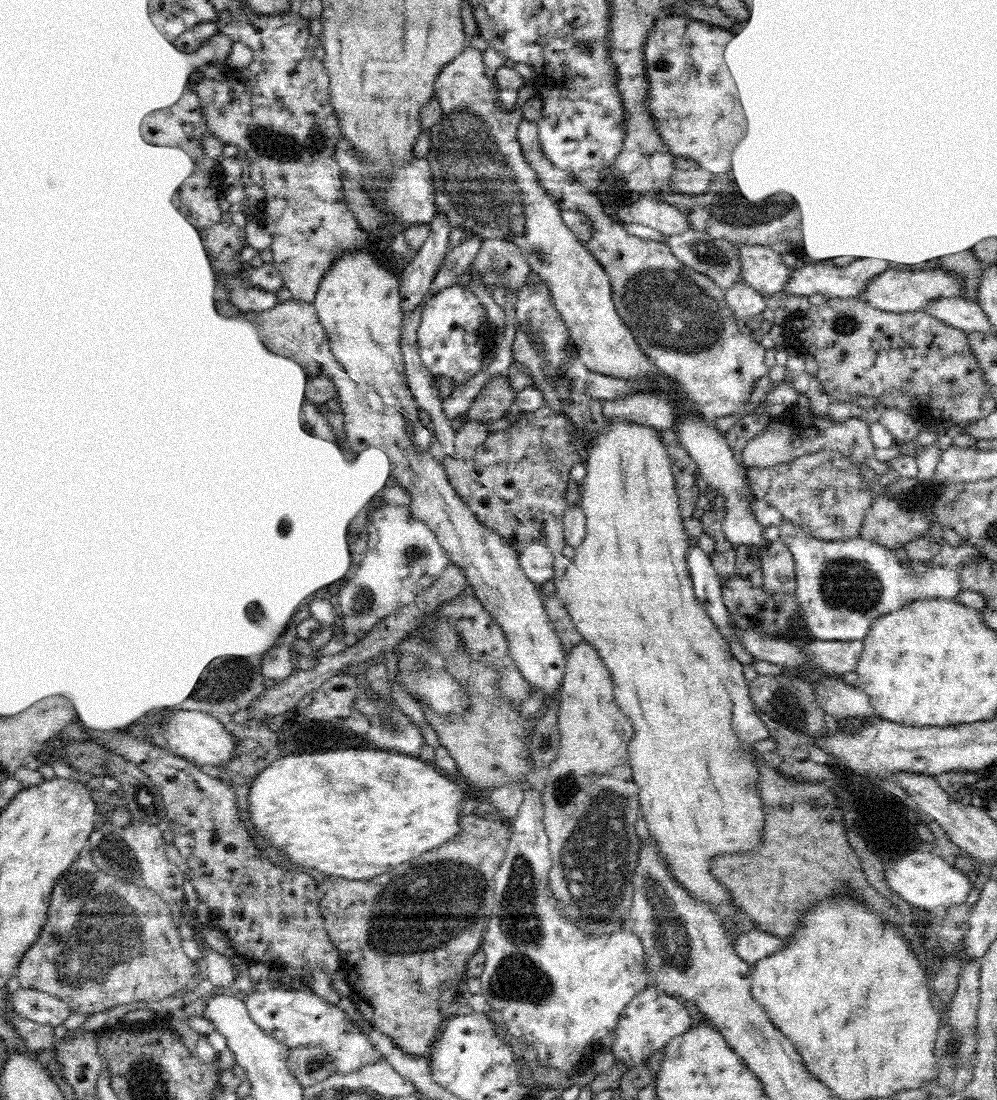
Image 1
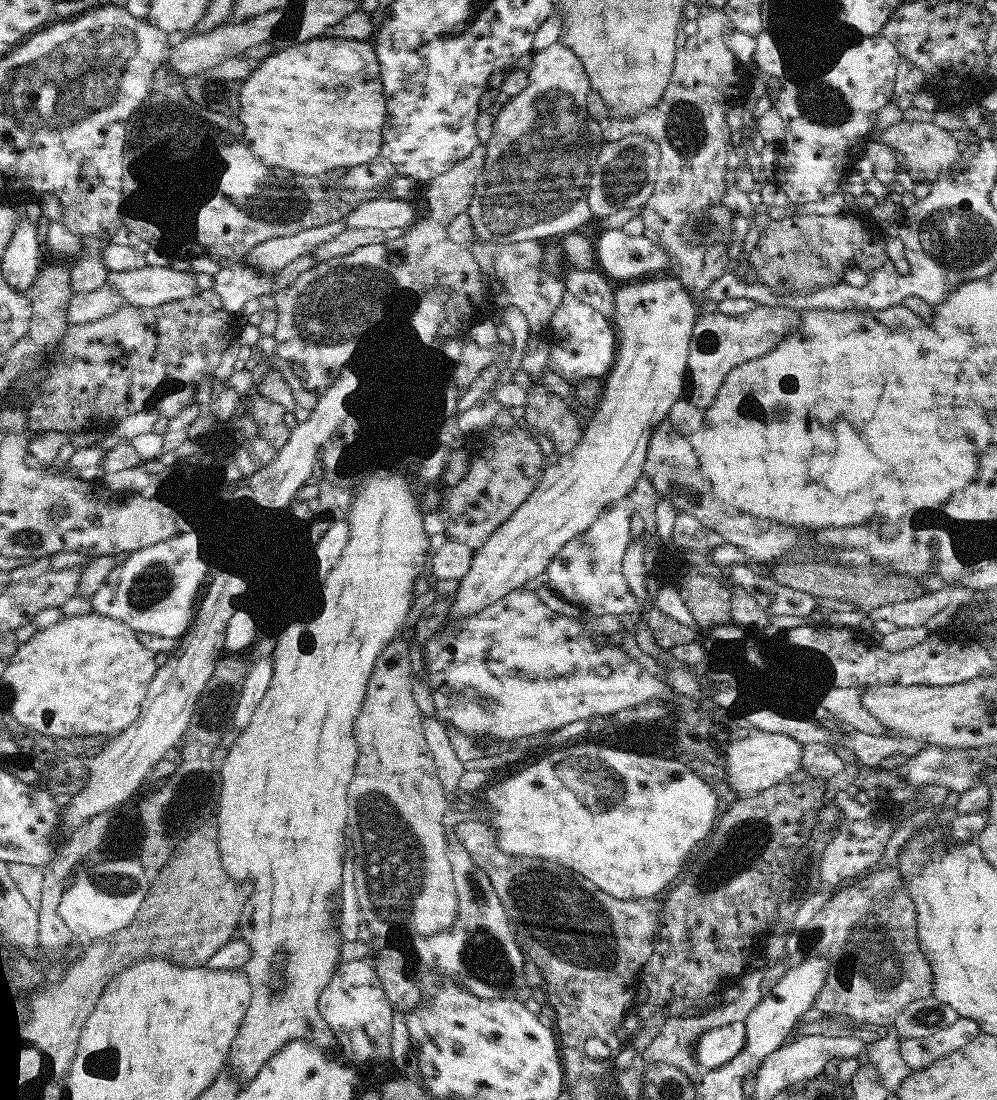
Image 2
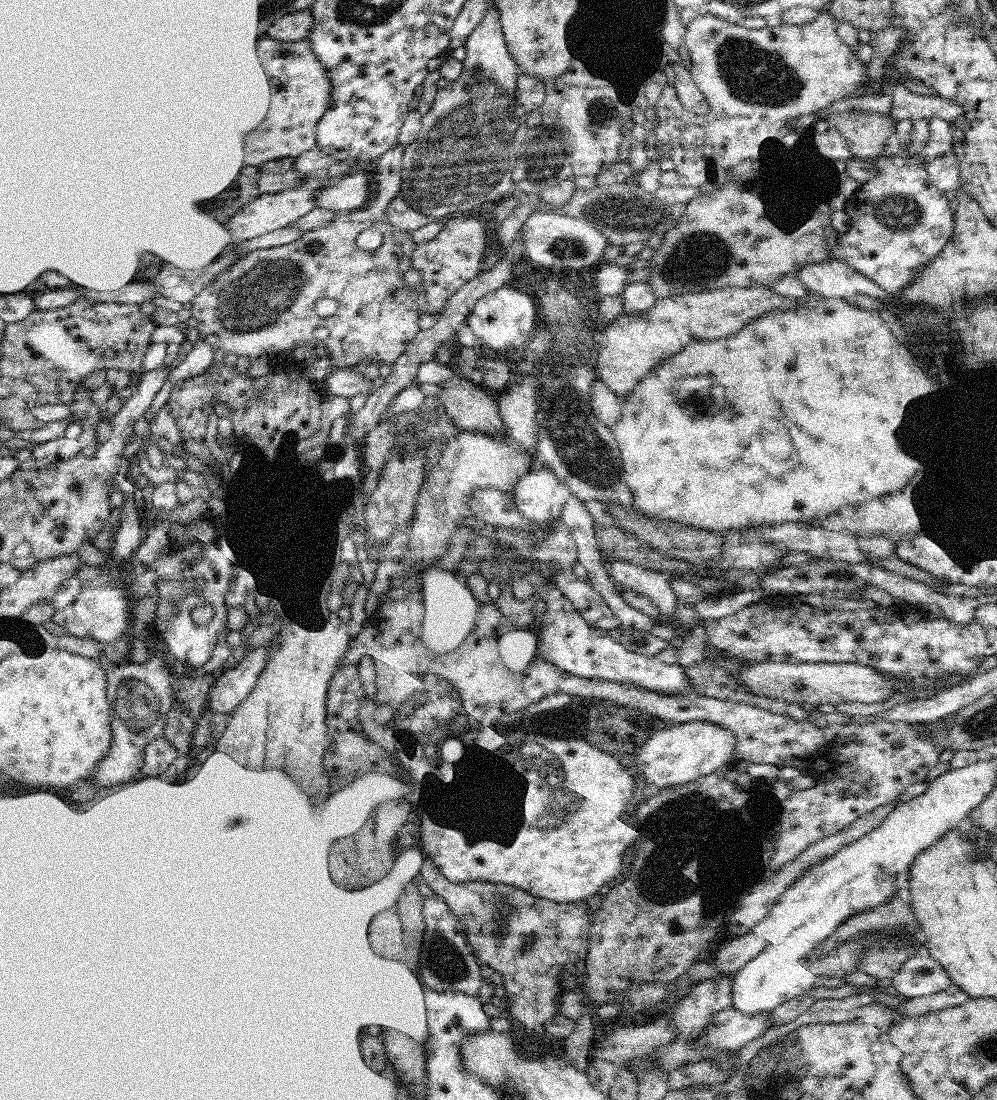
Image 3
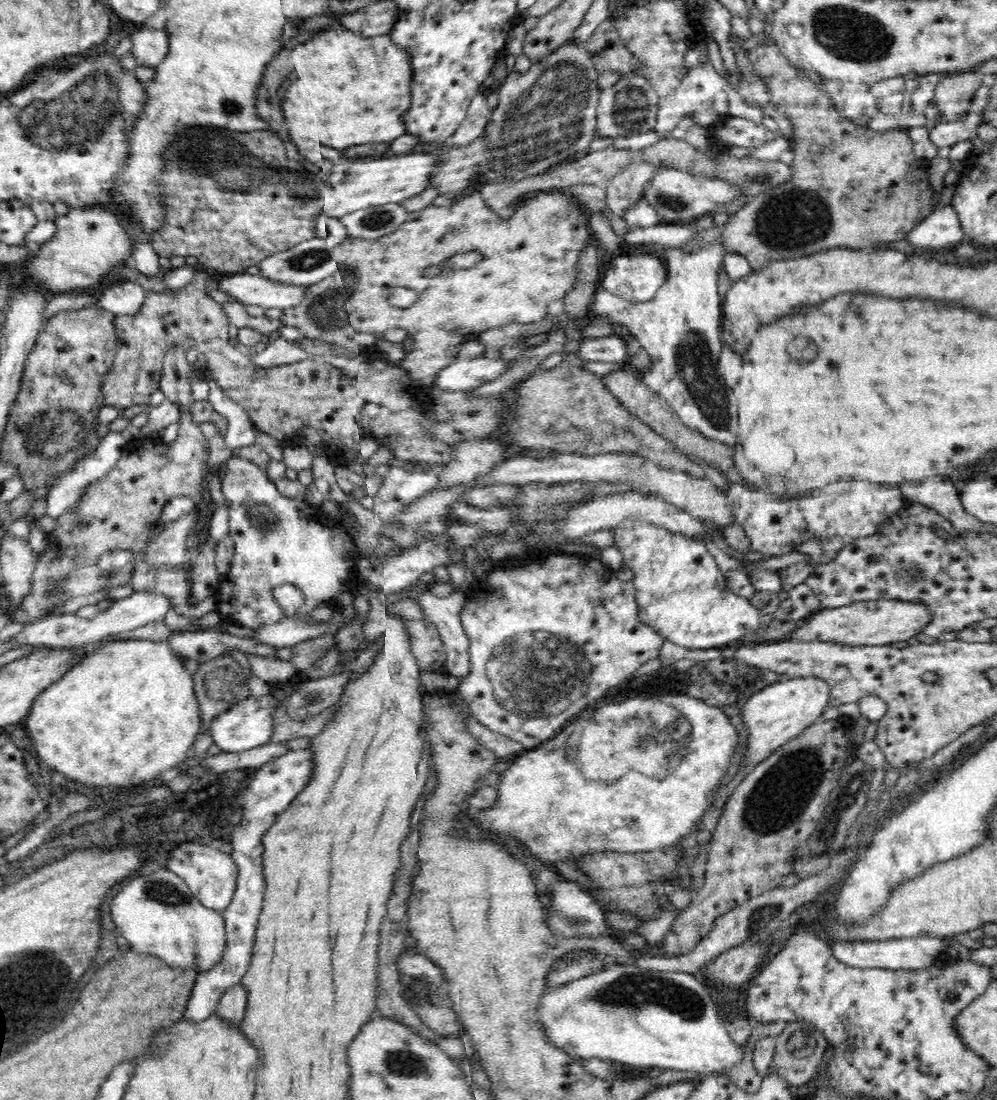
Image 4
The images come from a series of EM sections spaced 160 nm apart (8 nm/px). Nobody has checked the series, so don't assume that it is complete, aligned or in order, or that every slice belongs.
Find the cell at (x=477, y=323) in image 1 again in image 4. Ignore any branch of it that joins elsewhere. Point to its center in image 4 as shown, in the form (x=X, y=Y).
(x=632, y=278)

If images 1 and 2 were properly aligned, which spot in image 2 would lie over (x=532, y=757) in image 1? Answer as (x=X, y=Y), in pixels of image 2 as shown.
(x=448, y=751)

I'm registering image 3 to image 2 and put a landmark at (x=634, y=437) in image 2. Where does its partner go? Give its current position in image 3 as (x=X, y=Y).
(x=538, y=409)

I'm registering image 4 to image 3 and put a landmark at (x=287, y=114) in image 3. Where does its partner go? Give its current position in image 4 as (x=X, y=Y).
(x=357, y=101)

